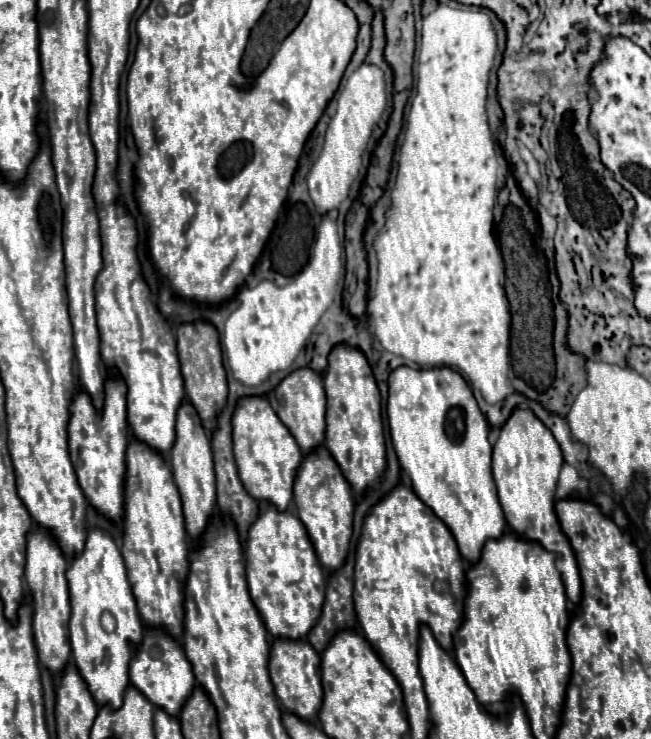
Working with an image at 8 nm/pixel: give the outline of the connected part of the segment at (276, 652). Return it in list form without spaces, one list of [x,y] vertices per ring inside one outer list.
[[[274,640],[270,652],[270,678],[282,710],[306,722],[316,722],[318,712],[322,708],[320,654],[314,652],[314,648],[310,648],[306,640]]]

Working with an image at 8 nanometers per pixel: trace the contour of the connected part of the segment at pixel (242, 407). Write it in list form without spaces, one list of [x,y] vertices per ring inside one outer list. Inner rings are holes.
[[[242,398],[232,418],[234,426],[234,456],[238,464],[238,474],[242,486],[250,496],[260,502],[276,506],[276,510],[286,512],[294,498],[294,480],[302,462],[302,452],[280,422],[280,418],[270,408],[268,398]]]

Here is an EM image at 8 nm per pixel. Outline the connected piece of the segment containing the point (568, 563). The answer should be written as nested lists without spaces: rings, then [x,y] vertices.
[[[514,410],[514,414],[502,426],[500,438],[494,444],[492,472],[498,486],[498,498],[512,532],[518,532],[518,536],[526,536],[526,540],[538,540],[542,548],[556,554],[556,566],[562,574],[566,596],[572,604],[578,604],[578,600],[582,598],[580,572],[570,542],[560,530],[554,508],[556,484],[562,464],[562,452],[552,432],[530,410]]]

